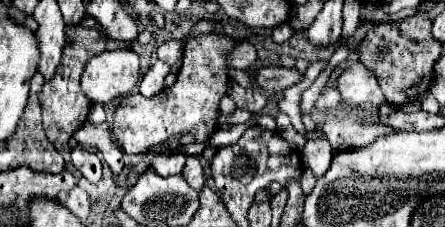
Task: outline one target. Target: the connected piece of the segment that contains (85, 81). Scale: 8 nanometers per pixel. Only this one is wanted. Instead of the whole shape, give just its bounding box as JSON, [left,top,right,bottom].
[81,49,139,103]

